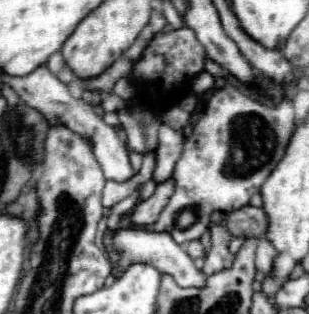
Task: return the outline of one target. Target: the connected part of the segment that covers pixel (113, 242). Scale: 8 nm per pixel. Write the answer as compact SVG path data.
M125 227L119 231L105 231L103 235L103 245L107 249L109 261L111 261L111 275L121 277L133 263L149 263L153 265L159 273L167 273L175 279L177 285L181 287L201 287L205 285L205 275L195 269L193 259L187 255L183 245L175 243L173 237L165 231L153 231L147 227Z

